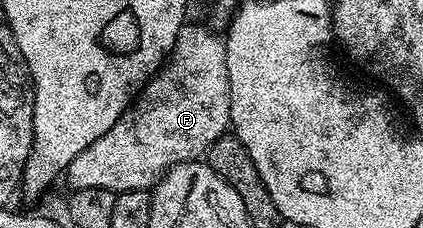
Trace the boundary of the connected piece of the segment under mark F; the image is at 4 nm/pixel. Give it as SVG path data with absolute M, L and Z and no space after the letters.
M186 24L182 26L165 65L134 98L133 105L125 109L123 116L119 116L111 132L103 132L103 136L99 136L91 148L83 148L83 152L71 160L67 171L70 187L73 190L107 188L116 195L128 190L148 191L171 167L195 162L208 155L211 144L215 144L215 140L219 140L230 129L230 112L231 84L227 80L225 43L205 26Z

